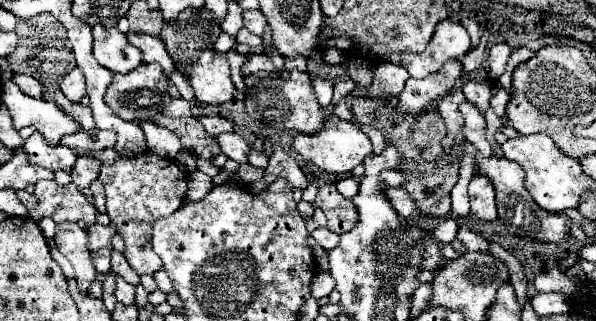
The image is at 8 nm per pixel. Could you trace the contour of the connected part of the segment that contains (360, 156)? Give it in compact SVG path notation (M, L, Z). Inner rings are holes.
M333 113L325 117L325 123L323 123L321 131L317 131L313 135L305 135L305 133L295 135L293 147L299 155L309 159L311 163L315 163L319 169L323 169L327 173L349 173L359 163L363 163L363 159L371 153L371 141L361 131L361 127L355 121L339 119Z

